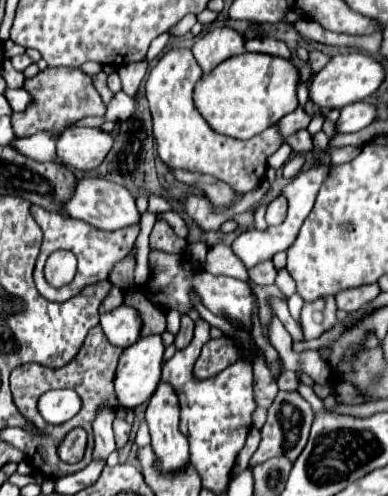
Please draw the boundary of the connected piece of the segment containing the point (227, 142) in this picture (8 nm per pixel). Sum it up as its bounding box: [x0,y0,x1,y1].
[146,49,282,195]

